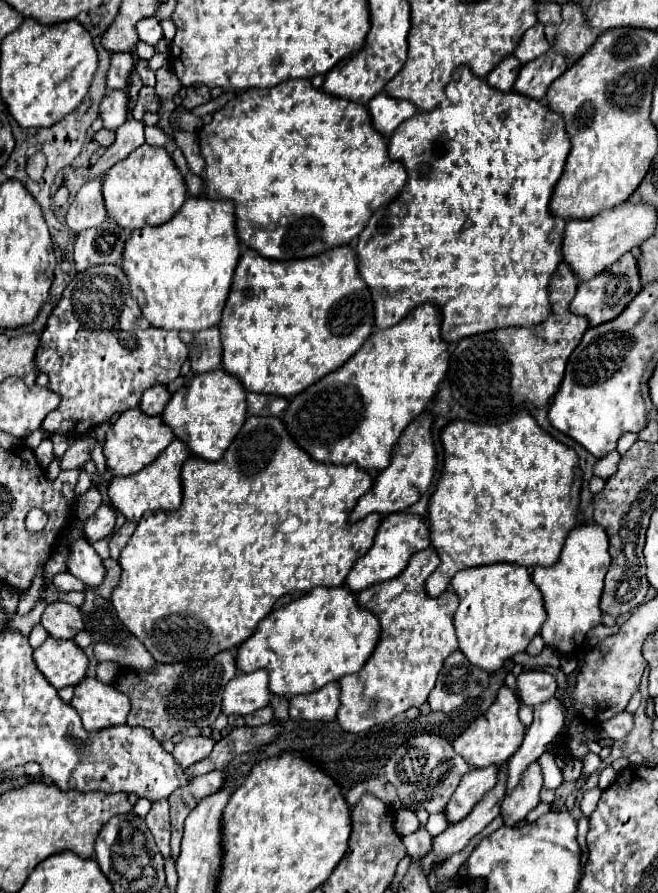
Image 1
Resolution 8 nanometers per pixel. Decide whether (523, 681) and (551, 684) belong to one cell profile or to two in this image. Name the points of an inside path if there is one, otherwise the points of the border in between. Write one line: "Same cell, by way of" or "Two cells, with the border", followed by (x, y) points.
Same cell, by way of (539, 694), (551, 688)

